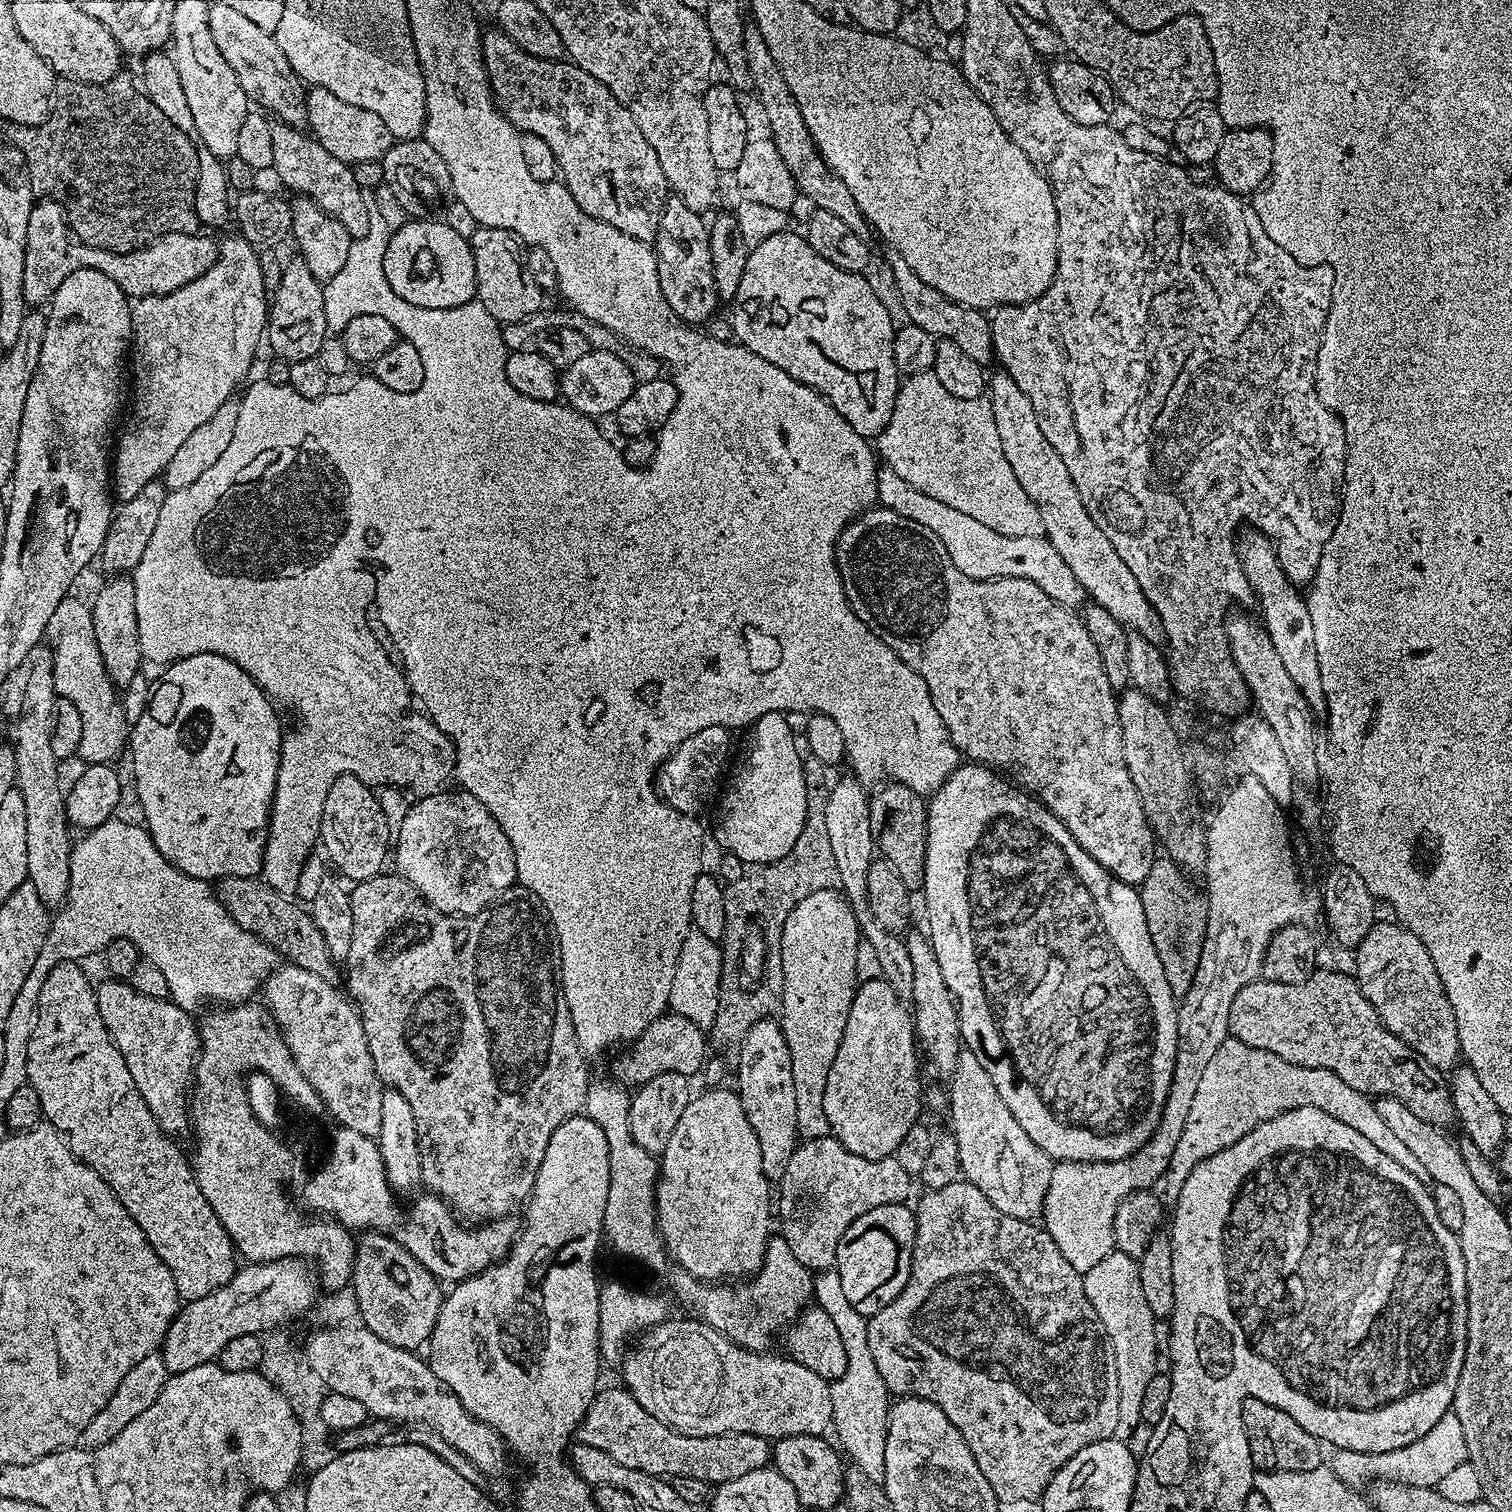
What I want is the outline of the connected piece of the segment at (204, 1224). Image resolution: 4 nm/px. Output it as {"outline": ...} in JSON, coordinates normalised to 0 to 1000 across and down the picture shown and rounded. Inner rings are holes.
{"outline":[[[59,652],[56,653],[55,657],[51,657],[50,659],[47,659],[47,657],[40,659],[39,656],[40,653],[37,653],[37,656],[34,656],[34,661],[40,661],[40,664],[37,664],[37,667],[34,667],[34,672],[40,672],[40,675],[29,675],[29,672],[32,672],[32,667],[29,667],[29,664],[25,664],[22,684],[20,684],[20,692],[17,692],[17,710],[19,711],[19,717],[25,724],[26,731],[29,735],[28,740],[34,745],[37,746],[40,749],[40,751],[45,755],[45,759],[48,761],[54,769],[60,771],[74,785],[74,788],[79,793],[79,797],[82,798],[82,801],[87,806],[90,807],[91,811],[96,815],[97,819],[100,821],[102,827],[104,828],[104,831],[107,832],[107,835],[114,841],[115,848],[117,849],[117,853],[120,858],[122,860],[134,858],[136,856],[141,854],[142,852],[146,852],[149,848],[152,848],[152,845],[156,842],[157,831],[155,827],[153,820],[151,818],[150,815],[147,813],[138,815],[140,812],[141,808],[143,807],[143,804],[140,798],[138,796],[138,794],[134,790],[132,782],[130,780],[129,775],[127,774],[125,765],[124,764],[122,765],[119,763],[118,758],[116,757],[106,757],[106,753],[109,753],[110,750],[104,745],[102,737],[99,737],[99,731],[97,731],[94,724],[91,724],[91,718],[89,718],[89,713],[86,713],[86,705],[83,705],[83,700],[81,700],[78,692],[75,689],[74,685],[70,681],[70,679],[65,671],[63,653]],[[32,690],[37,690],[37,693],[34,693],[34,696],[32,696]]]}

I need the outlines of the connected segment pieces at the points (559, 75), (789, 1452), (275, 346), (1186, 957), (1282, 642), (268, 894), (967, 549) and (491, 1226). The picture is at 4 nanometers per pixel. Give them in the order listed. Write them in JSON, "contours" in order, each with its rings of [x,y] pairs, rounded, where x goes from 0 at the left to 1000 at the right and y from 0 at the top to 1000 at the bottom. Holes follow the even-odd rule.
{"contours":[[[[321,21],[319,24],[320,46],[323,48],[327,68],[331,76],[337,80],[342,87],[357,90],[358,94],[364,97],[372,121],[386,140],[406,149],[406,152],[411,152],[411,155],[417,155],[427,160],[433,159],[434,151],[437,149],[437,139],[442,132],[443,125],[442,118],[438,115],[435,102],[431,103],[433,97],[427,94],[425,86],[421,87],[422,81],[419,81],[417,73],[411,71],[409,65],[406,65],[406,62],[403,62],[403,60],[396,54],[396,52],[388,49],[388,46],[382,42],[373,38],[353,38],[333,21],[325,21]]],[[[522,948],[511,955],[510,968],[525,983],[530,995],[534,997],[550,997],[559,991],[559,966],[552,957],[547,955],[545,950],[527,950]],[[556,963],[556,966],[556,966]]],[[[194,171],[185,180],[183,194],[179,194],[176,215],[176,228],[180,229],[180,235],[186,238],[206,239],[210,234],[215,222],[218,222],[214,204],[214,190],[212,186],[205,181],[205,176],[198,171]]],[[[767,567],[763,570],[761,577],[753,587],[755,594],[755,602],[758,602],[758,612],[761,615],[763,628],[766,628],[771,649],[775,658],[778,660],[783,659],[790,649],[790,644],[794,636],[791,630],[794,632],[796,628],[798,610],[797,596],[791,593],[790,589],[783,583],[783,579],[784,577],[778,574],[775,569]],[[793,603],[794,604],[791,606]]],[[[833,351],[827,351],[819,353],[819,364],[820,374],[828,388],[830,396],[833,396],[833,405],[836,407],[835,414],[840,419],[840,425],[843,425],[843,430],[845,430],[845,435],[848,435],[848,440],[851,440],[853,448],[856,448],[865,468],[874,470],[878,466],[878,460],[876,458],[873,448],[873,438],[869,427],[869,411],[866,411],[865,397],[857,392],[858,387],[848,377],[841,358]]],[[[151,579],[145,583],[143,593],[156,611],[177,623],[187,634],[198,641],[210,644],[217,651],[226,650],[226,641],[220,634],[216,622],[206,604],[202,600],[200,601],[193,597],[192,593],[181,589],[174,581],[166,579]]],[[[583,309],[580,313],[580,331],[588,336],[591,340],[599,343],[602,345],[607,345],[615,353],[620,353],[620,358],[626,361],[626,366],[628,366],[628,372],[646,384],[661,384],[663,382],[679,382],[688,389],[702,403],[714,403],[718,399],[717,388],[708,380],[708,374],[702,372],[702,366],[697,364],[692,354],[666,354],[656,351],[651,346],[646,345],[636,337],[631,337],[626,332],[620,332],[620,329],[615,329],[610,327],[610,324],[604,324],[599,316],[594,316],[591,311]]],[[[249,769],[247,772],[243,772],[243,775],[246,775],[246,780],[243,780],[243,788],[241,788],[241,791],[243,791],[243,804],[249,804],[247,813],[254,815],[261,811],[261,822],[269,826],[273,834],[289,846],[295,847],[299,843],[300,847],[304,848],[331,835],[343,817],[345,811],[340,804],[326,807],[316,812],[308,812],[296,795],[288,790],[281,790],[276,793],[269,804],[262,798],[262,790],[255,779],[253,770]]]]}

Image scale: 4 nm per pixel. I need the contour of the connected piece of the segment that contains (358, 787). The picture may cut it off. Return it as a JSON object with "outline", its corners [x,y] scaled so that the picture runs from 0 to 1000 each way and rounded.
{"outline":[[[222,515],[218,522],[216,531],[218,536],[215,536],[212,546],[213,561],[214,558],[220,573],[223,574],[222,576],[228,583],[232,583],[235,580],[244,579],[244,577],[253,575],[254,568],[256,566],[257,568],[258,551],[255,547],[253,550],[249,550],[249,540],[253,540],[253,533],[249,534],[251,530],[246,532],[246,528],[249,526],[249,524],[243,519],[239,517],[235,519],[233,515]]]}

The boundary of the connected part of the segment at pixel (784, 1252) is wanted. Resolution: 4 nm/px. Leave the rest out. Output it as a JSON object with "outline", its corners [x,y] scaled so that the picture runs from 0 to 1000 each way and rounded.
{"outline":[[[511,816],[508,818],[505,836],[499,844],[497,845],[490,852],[483,852],[481,848],[466,848],[449,838],[448,845],[445,845],[444,850],[446,853],[444,856],[446,862],[450,862],[450,865],[453,871],[463,874],[464,876],[475,880],[481,886],[484,886],[489,892],[494,892],[496,894],[505,894],[511,889],[511,886],[518,880],[521,876],[530,872],[530,868],[535,864],[538,857],[538,844],[528,832],[525,832],[525,827],[520,824],[518,817]]]}

